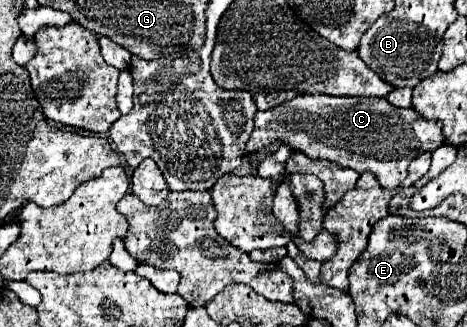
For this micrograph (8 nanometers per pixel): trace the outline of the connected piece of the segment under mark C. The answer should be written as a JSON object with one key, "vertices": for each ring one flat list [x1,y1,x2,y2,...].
{"vertices":[[298,94,294,100,288,100,276,108,270,108,264,112,258,110,254,122,256,122,256,126,248,140,248,152,258,152,264,146,270,146,272,142,280,140,294,150,302,150,310,158,330,160,344,168,352,168,360,174,372,172,372,174,376,174,378,182,384,188,396,188,406,178,406,168,412,158,416,158,422,152,432,152,444,142,440,124,436,124,436,120,420,120,420,116,416,116,416,112,412,112,412,108,408,108,408,110,396,108,396,106,388,104,386,98,376,98,376,96,358,98,358,96]]}

